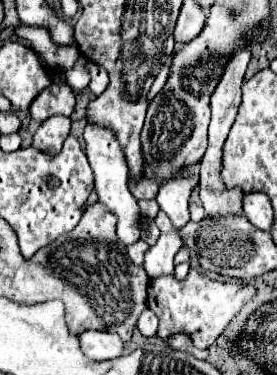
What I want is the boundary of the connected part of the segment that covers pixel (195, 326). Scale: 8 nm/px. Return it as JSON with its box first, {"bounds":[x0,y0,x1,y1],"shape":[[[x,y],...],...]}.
{"bounds":[148,269,256,349],"shape":[[[190,269],[184,281],[176,281],[172,275],[162,275],[152,279],[148,285],[148,307],[160,319],[158,337],[166,339],[172,333],[184,331],[192,335],[194,345],[200,349],[210,347],[228,327],[232,317],[236,317],[252,297],[256,297],[256,287],[252,283],[242,285],[232,281],[216,281],[198,273],[196,269]]]}

